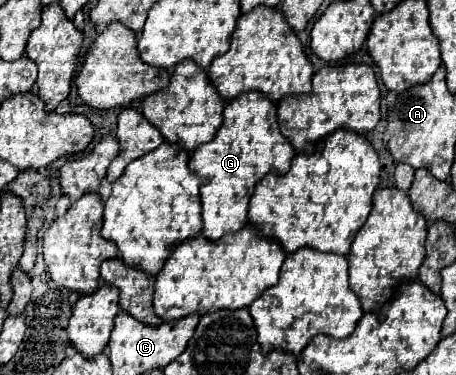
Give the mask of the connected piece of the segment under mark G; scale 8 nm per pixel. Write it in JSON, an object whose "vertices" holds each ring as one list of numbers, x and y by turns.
{"vertices":[[254,92,240,94,236,100,230,100,224,108,224,122,222,122,220,130,216,132,214,140,198,146,198,150,192,152,190,162,188,162,190,170,198,178,204,178,204,180,200,180,200,202,202,202,202,220,204,220,202,236,206,236,208,240,220,240,228,232,242,230,248,222,246,214,248,214,248,204,250,204,254,186,268,172,286,174,294,154,296,154,294,148,290,146,290,142,282,136,282,132,278,128,276,106,270,100,266,100,262,94,254,94]]}

